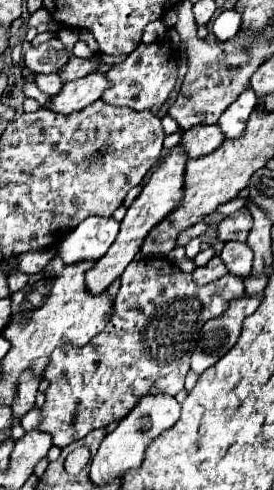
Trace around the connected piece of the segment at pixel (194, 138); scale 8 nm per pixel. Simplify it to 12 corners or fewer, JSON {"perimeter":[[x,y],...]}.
{"perimeter":[[215,124],[183,132],[187,158],[213,152],[225,138]]}

